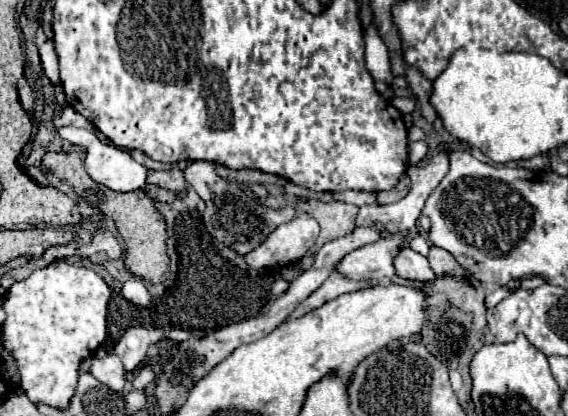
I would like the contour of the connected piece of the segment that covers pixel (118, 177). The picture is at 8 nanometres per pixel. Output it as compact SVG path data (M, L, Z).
M63 127L59 129L59 135L61 139L69 141L71 145L77 145L85 151L85 169L89 173L89 177L95 181L95 183L101 183L113 191L135 191L135 189L141 189L145 187L145 177L147 177L147 169L139 163L133 161L133 157L125 151L125 149L119 149L115 145L105 145L101 143L93 131L87 131L87 129L77 129L77 127Z

